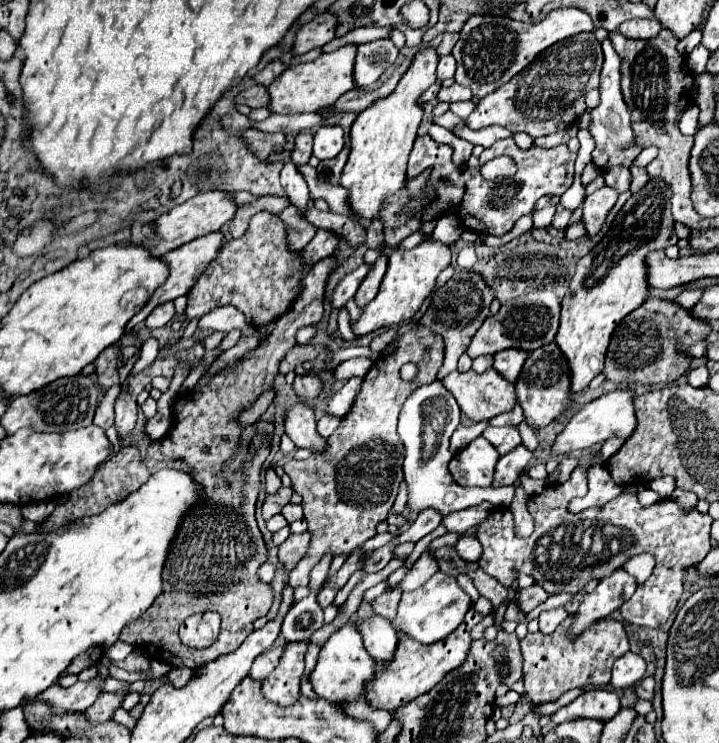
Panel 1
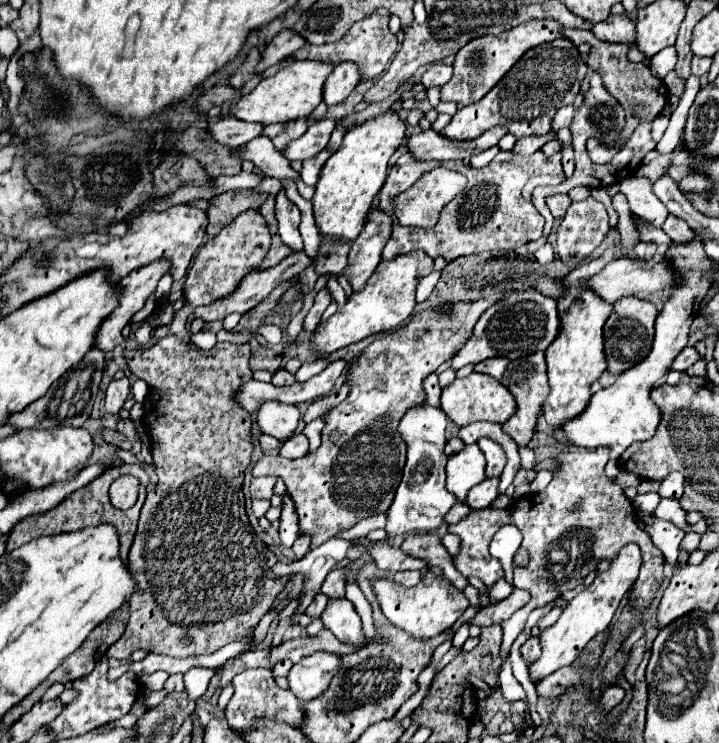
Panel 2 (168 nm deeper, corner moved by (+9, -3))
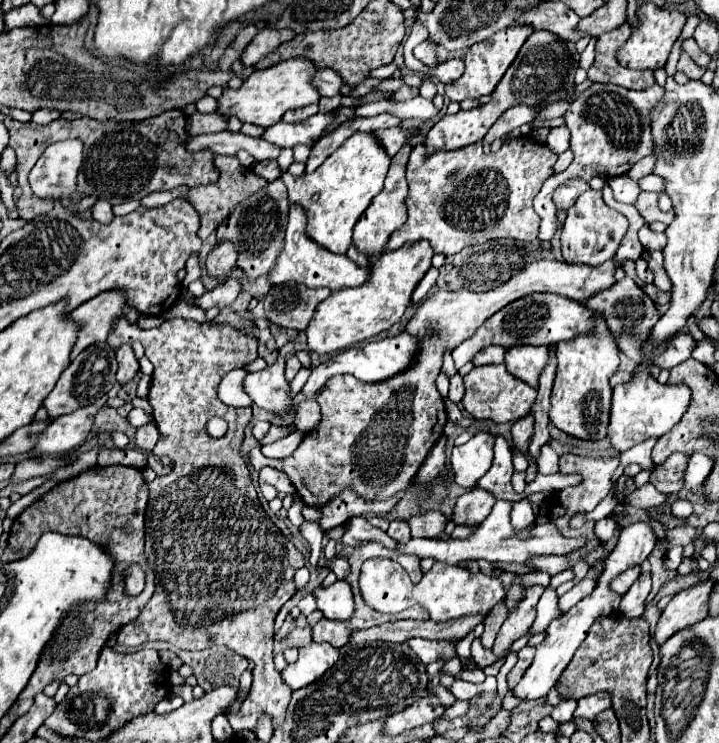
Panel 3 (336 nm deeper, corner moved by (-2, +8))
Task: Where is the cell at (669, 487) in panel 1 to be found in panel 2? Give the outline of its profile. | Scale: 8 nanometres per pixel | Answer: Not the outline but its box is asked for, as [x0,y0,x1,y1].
[659,472,685,500]

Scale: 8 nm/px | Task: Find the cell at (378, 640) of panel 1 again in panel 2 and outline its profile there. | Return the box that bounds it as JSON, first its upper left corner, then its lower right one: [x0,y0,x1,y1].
[321,598,367,644]

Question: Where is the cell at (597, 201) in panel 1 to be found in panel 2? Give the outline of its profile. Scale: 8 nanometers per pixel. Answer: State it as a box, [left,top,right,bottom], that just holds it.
[555,196,607,270]

